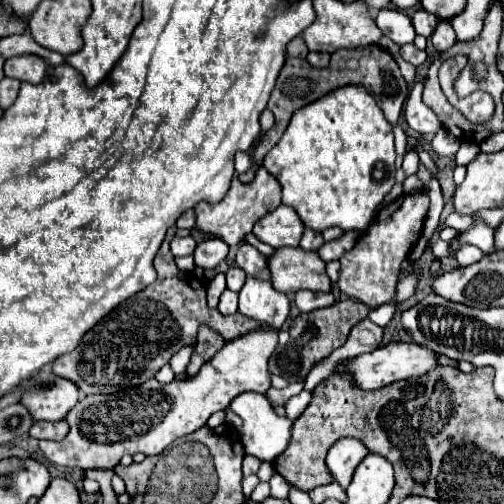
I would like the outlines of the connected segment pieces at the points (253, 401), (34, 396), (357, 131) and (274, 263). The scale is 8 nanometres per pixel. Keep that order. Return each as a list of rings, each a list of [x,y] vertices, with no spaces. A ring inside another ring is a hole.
[[[246,392],[242,396],[236,396],[230,404],[230,408],[236,412],[240,418],[242,418],[242,430],[238,434],[242,446],[244,446],[244,452],[246,454],[252,454],[264,462],[272,462],[276,456],[280,456],[288,442],[290,442],[290,430],[292,430],[292,422],[288,418],[282,418],[278,416],[268,398],[264,394],[256,394],[256,392]]]
[[[44,366],[34,376],[20,384],[24,388],[20,404],[30,412],[32,420],[58,422],[66,418],[70,408],[78,402],[78,388],[70,380],[62,380],[50,372],[50,366]]]
[[[346,86],[336,88],[330,96],[300,108],[290,120],[280,142],[266,154],[264,168],[274,174],[274,178],[282,186],[282,204],[292,206],[306,228],[314,232],[322,232],[326,228],[338,226],[344,232],[358,230],[364,232],[370,226],[378,206],[384,196],[394,186],[394,132],[388,120],[382,116],[376,100],[362,86]]]
[[[278,248],[274,250],[272,256],[268,256],[268,266],[270,266],[270,282],[278,292],[284,294],[294,294],[298,290],[320,290],[320,292],[330,292],[332,282],[326,276],[326,264],[320,260],[316,252],[306,252],[302,248]]]

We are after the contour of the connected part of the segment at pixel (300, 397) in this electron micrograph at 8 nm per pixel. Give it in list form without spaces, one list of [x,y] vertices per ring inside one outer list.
[[[302,390],[300,394],[292,396],[292,398],[284,404],[286,416],[288,416],[290,420],[296,420],[296,418],[306,410],[306,406],[310,404],[310,398],[312,398],[312,392],[308,392],[308,390]]]

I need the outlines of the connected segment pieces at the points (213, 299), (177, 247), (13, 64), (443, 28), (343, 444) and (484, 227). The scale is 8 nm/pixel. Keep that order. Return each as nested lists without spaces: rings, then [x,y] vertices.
[[[216,274],[210,282],[208,282],[208,306],[216,308],[218,306],[218,298],[220,294],[226,290],[226,280],[224,274]]]
[[[176,236],[172,240],[170,248],[172,248],[174,256],[190,256],[194,252],[194,248],[196,248],[196,238],[194,236],[184,236],[184,238]]]
[[[32,54],[14,56],[14,58],[6,60],[4,72],[6,72],[6,76],[16,78],[20,82],[38,84],[46,74],[46,62],[40,56],[32,56]]]
[[[440,20],[434,34],[432,34],[432,44],[438,52],[444,52],[446,48],[450,48],[452,44],[456,42],[456,36],[454,36],[454,30],[450,28],[450,24],[446,20]]]
[[[340,438],[330,450],[328,450],[328,470],[332,472],[332,478],[342,486],[348,488],[352,474],[356,466],[366,458],[368,448],[356,440],[356,438]]]
[[[474,218],[472,226],[468,230],[464,230],[456,240],[452,240],[448,244],[448,258],[456,258],[456,252],[462,244],[472,244],[478,246],[484,254],[490,252],[494,248],[494,228],[490,228],[484,220]]]

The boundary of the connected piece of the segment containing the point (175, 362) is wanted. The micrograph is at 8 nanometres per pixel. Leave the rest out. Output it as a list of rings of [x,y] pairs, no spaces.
[[[190,346],[190,348],[182,348],[182,350],[178,350],[176,356],[170,360],[170,368],[172,368],[172,372],[174,372],[176,376],[182,376],[182,374],[184,374],[192,350],[194,350],[194,346]]]

